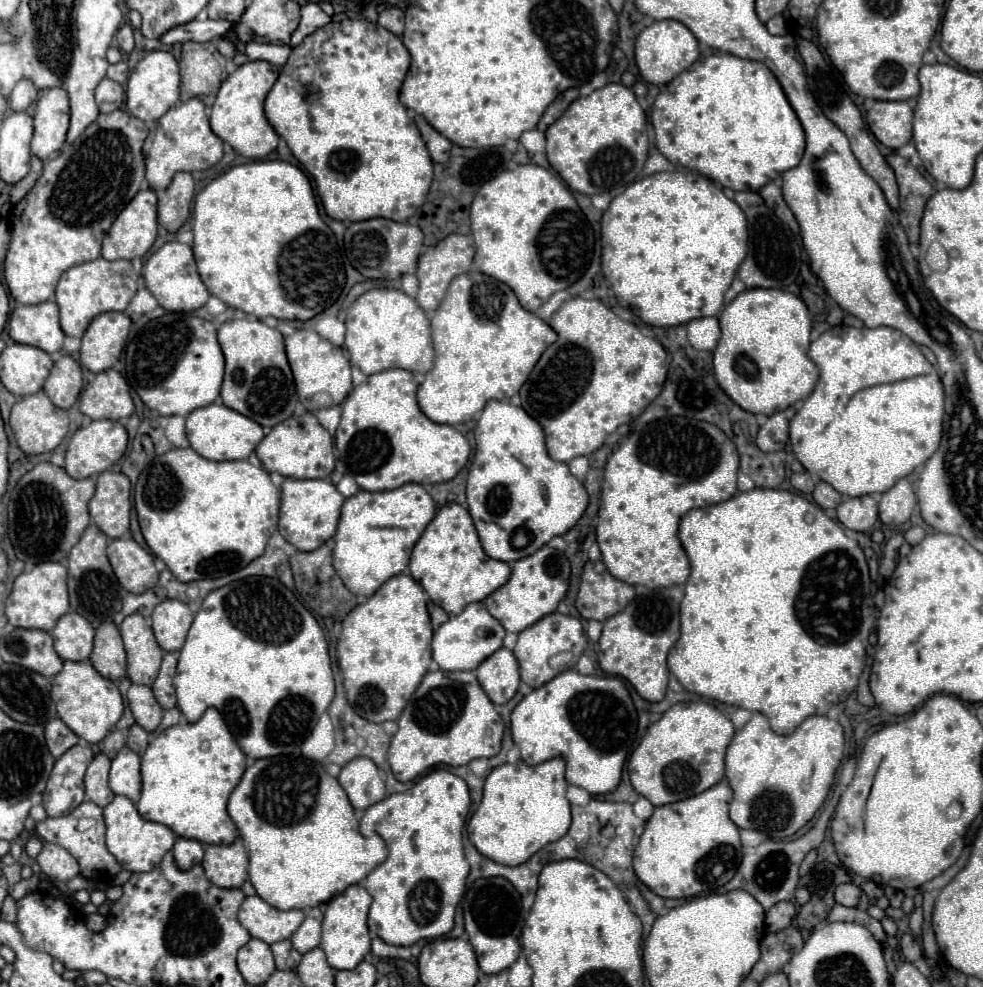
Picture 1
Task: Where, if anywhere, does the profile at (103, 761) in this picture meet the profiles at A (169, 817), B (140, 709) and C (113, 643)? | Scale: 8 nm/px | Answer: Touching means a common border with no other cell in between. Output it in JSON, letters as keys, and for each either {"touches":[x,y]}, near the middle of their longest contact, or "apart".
{"A":"apart","B":"apart","C":"apart"}

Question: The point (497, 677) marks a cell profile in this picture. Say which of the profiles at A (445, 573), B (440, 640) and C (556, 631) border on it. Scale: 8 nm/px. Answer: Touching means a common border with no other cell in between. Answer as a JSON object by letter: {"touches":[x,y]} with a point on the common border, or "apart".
{"A":"apart","B":{"touches":[488,656]},"C":{"touches":[518,666]}}

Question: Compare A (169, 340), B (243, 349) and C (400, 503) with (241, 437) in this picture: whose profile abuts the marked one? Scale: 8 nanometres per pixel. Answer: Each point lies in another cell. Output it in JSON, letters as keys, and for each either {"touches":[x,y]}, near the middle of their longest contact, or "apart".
{"A":{"touches":[203,406]},"B":{"touches":[243,415]},"C":"apart"}

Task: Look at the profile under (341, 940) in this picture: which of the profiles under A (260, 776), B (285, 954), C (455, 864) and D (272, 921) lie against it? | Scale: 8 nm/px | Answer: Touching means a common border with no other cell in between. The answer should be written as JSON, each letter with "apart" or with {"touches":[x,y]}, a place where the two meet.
{"A":{"touches":[343,890]},"B":"apart","C":{"touches":[369,908]},"D":"apart"}

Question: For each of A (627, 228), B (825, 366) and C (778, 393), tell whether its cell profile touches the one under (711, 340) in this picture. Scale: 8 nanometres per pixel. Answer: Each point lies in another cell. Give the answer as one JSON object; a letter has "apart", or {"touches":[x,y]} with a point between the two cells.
{"A":{"touches":[700,317]},"B":"apart","C":{"touches":[720,333]}}

